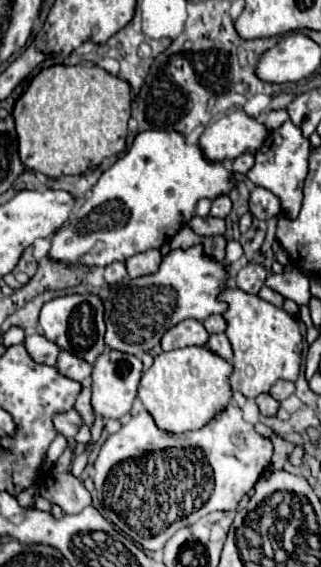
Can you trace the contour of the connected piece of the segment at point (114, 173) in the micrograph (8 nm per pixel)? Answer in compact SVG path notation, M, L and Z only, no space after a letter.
M153 129L141 131L135 137L131 149L99 177L91 197L75 211L75 217L69 221L67 229L61 229L51 237L49 259L67 263L67 267L107 267L113 261L127 261L139 251L153 247L159 249L163 243L171 241L171 237L193 217L193 209L199 199L213 201L219 195L227 195L233 187L233 171L229 171L221 161L209 161L197 143L189 145L185 141L183 133Z

